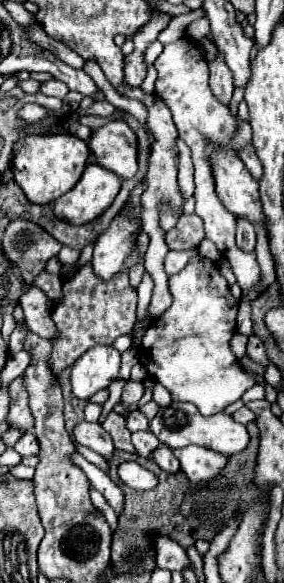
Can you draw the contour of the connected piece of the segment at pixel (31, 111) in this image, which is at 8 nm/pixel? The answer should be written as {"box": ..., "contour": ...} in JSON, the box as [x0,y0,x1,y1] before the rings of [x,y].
{"box":[19,104,45,122],"contour":[[[27,104],[27,106],[19,112],[19,116],[21,116],[23,120],[33,122],[33,120],[41,120],[41,116],[45,116],[45,112],[41,112],[41,108],[37,108],[35,104]]]}

